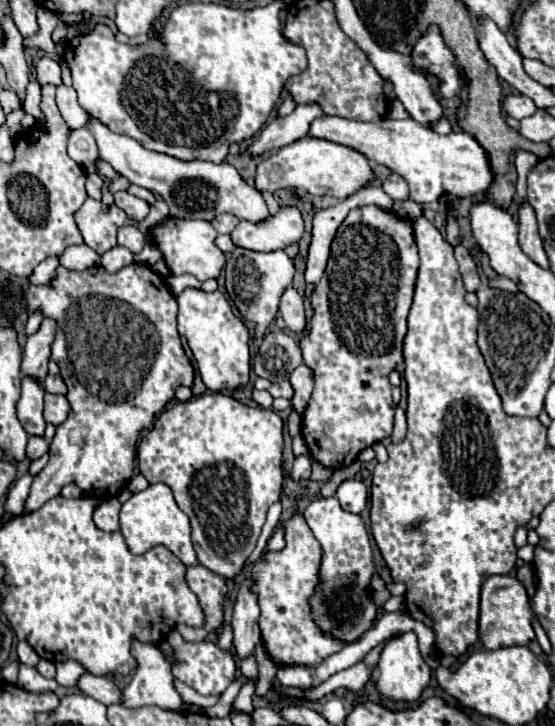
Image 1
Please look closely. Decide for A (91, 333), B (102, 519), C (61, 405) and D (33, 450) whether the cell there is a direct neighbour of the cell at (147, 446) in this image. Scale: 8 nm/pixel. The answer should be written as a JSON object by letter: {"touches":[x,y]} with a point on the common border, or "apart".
{"A":{"touches":[146,431]},"B":"apart","C":"apart","D":"apart"}

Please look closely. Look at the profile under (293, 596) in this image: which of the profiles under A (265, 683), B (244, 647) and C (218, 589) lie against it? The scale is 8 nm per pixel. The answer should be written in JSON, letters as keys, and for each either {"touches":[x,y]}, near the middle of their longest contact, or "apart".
{"A":{"touches":[268,655]},"B":{"touches":[257,605]},"C":"apart"}

